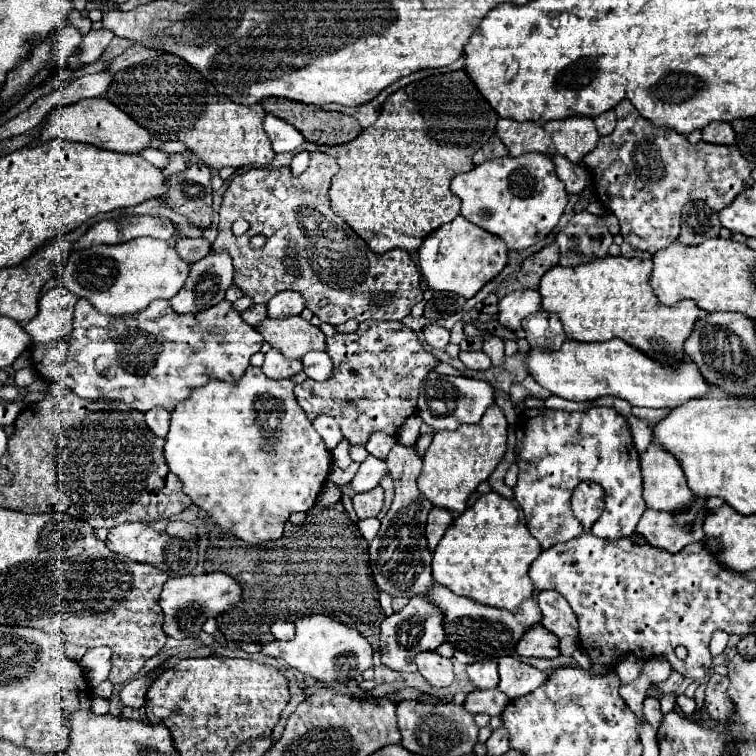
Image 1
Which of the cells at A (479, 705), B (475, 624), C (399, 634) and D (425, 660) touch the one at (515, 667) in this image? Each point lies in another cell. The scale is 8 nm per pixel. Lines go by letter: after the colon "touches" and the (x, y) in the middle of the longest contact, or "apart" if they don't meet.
A: touches (504, 693)
B: touches (504, 655)
C: apart
D: apart

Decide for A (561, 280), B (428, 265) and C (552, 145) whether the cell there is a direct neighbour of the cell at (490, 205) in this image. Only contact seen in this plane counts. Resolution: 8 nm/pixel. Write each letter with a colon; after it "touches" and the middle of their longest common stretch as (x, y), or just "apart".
A: apart
B: touches (486, 230)
C: touches (530, 152)

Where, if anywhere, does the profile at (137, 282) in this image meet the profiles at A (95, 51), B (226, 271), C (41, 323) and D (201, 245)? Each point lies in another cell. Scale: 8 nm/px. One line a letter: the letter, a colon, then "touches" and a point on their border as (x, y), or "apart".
A: apart
B: touches (183, 283)
C: touches (70, 290)
D: touches (181, 257)

